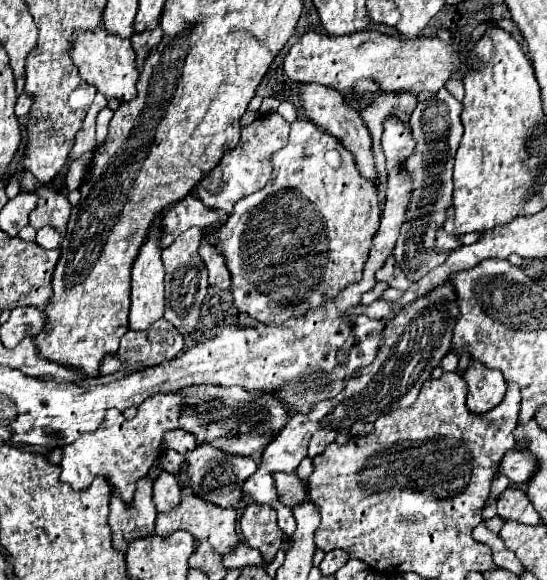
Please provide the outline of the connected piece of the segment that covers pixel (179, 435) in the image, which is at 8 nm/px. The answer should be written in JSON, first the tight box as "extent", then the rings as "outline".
{"extent":[163,429,195,453],"outline":[[[175,429],[175,431],[167,431],[163,435],[165,447],[167,449],[175,449],[177,453],[187,453],[195,447],[195,437],[183,429]]]}

